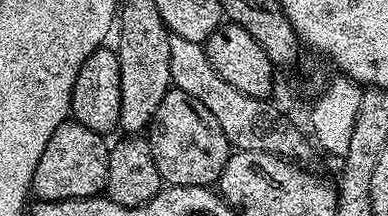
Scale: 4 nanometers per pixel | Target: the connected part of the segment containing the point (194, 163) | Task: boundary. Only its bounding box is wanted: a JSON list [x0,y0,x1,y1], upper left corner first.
[147,87,231,186]

